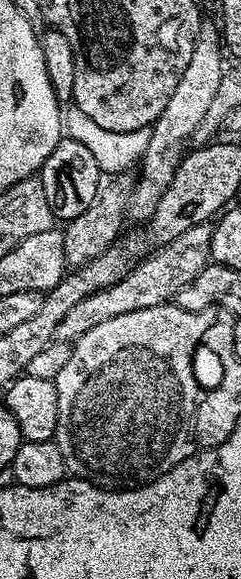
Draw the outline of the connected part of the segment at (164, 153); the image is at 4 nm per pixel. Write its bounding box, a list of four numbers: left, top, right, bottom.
[129,18,225,222]

